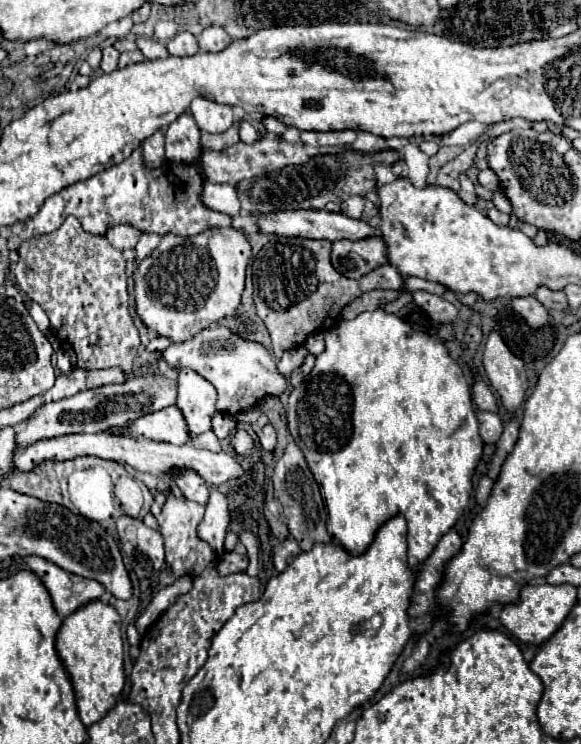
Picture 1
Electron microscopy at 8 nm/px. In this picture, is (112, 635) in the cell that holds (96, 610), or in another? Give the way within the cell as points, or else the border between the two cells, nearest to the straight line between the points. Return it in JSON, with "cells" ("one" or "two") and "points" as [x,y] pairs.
{"cells":"one","points":[[97,627],[110,640]]}

